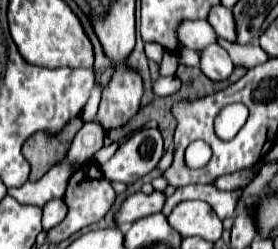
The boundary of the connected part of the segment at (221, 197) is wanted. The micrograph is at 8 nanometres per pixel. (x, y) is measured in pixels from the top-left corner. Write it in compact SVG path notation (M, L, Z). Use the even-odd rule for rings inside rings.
M186 185L186 187L176 189L176 193L168 197L162 213L168 215L168 213L170 213L178 203L182 203L182 201L200 199L200 201L206 201L220 219L234 217L236 205L238 205L238 201L240 201L240 197L242 197L242 191L244 191L244 189L218 191L218 189L212 187L212 185Z

